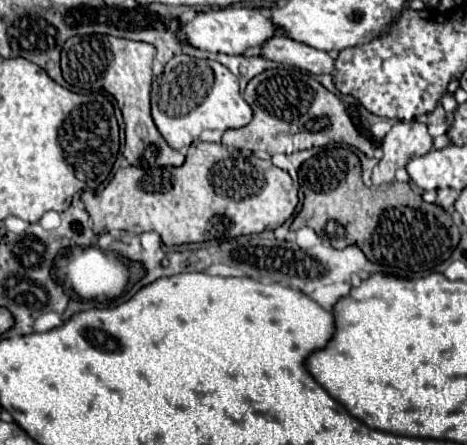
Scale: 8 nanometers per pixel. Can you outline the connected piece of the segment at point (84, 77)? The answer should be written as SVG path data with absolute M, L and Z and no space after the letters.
M74 36L66 40L62 48L62 74L64 80L80 90L102 88L112 94L122 110L126 124L126 148L124 156L138 168L182 166L182 152L168 146L150 116L150 84L152 84L152 60L156 48L146 42L134 42L114 36Z

